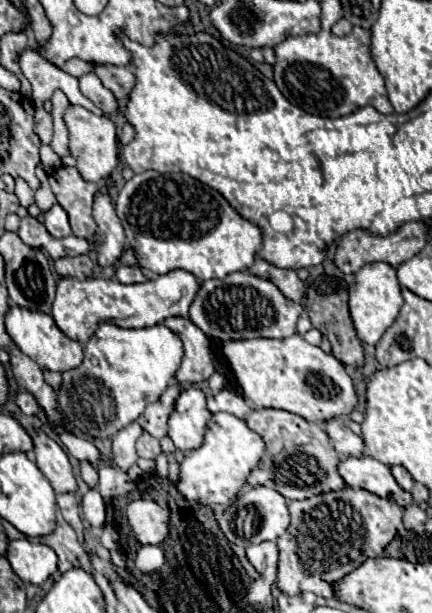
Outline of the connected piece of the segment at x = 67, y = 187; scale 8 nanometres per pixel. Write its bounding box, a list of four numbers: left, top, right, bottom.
[50,167,100,237]

